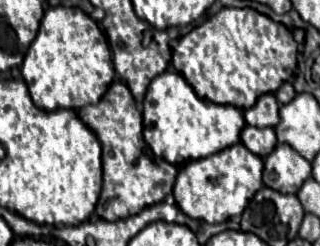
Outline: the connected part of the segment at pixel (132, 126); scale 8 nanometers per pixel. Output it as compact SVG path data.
M112 83L108 93L96 103L76 111L86 127L96 135L102 145L102 169L104 183L96 213L104 221L116 221L132 217L144 207L160 203L172 193L177 176L177 165L170 165L150 153L150 147L142 141L142 113L134 105L134 97L124 83Z

